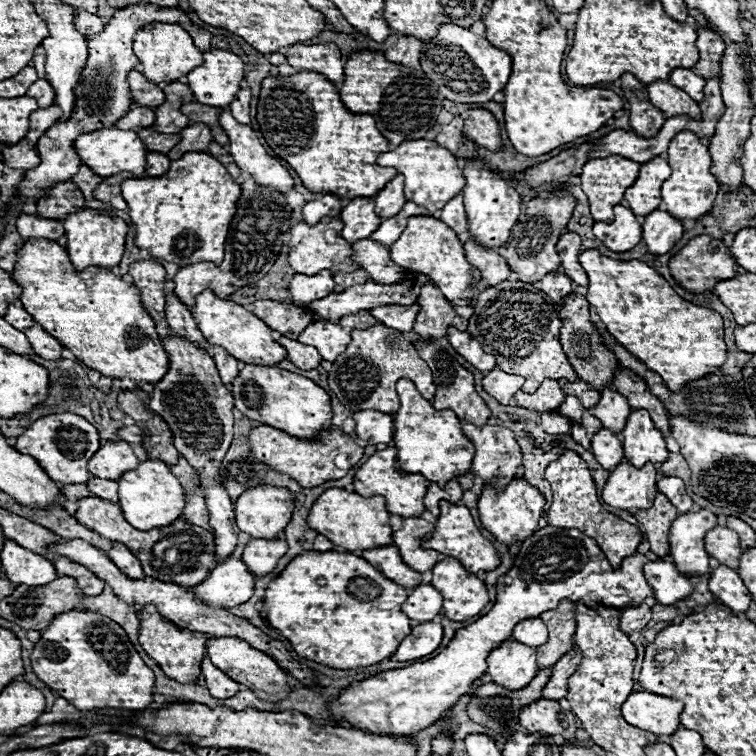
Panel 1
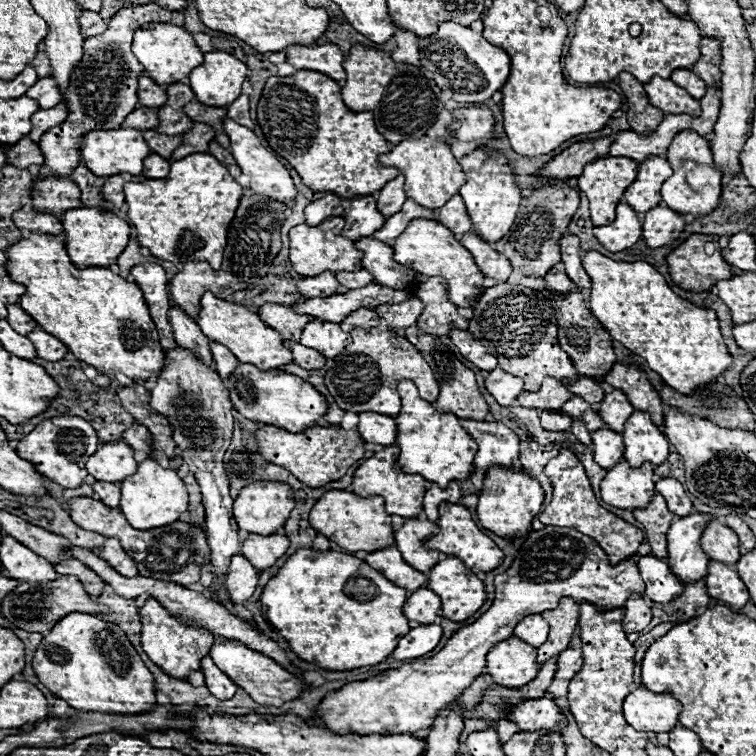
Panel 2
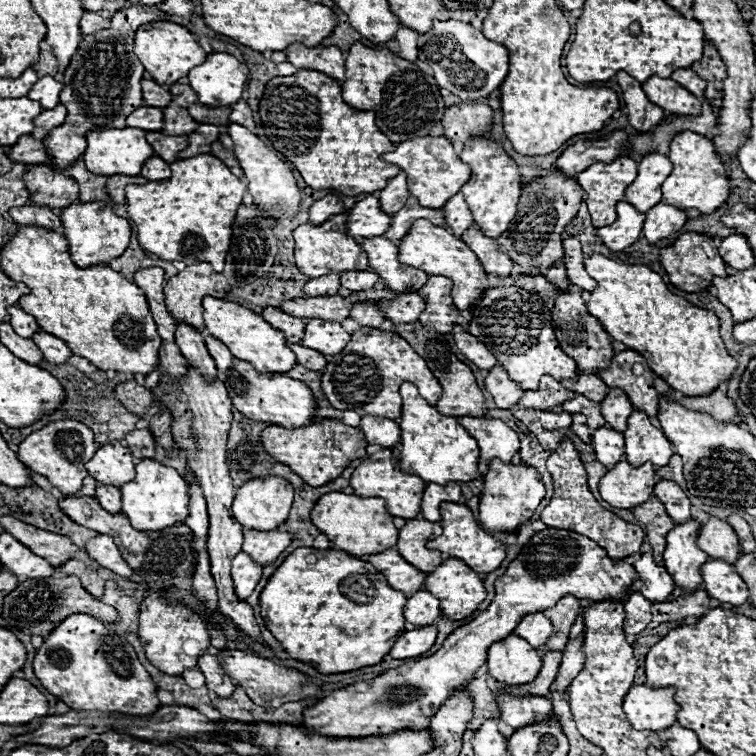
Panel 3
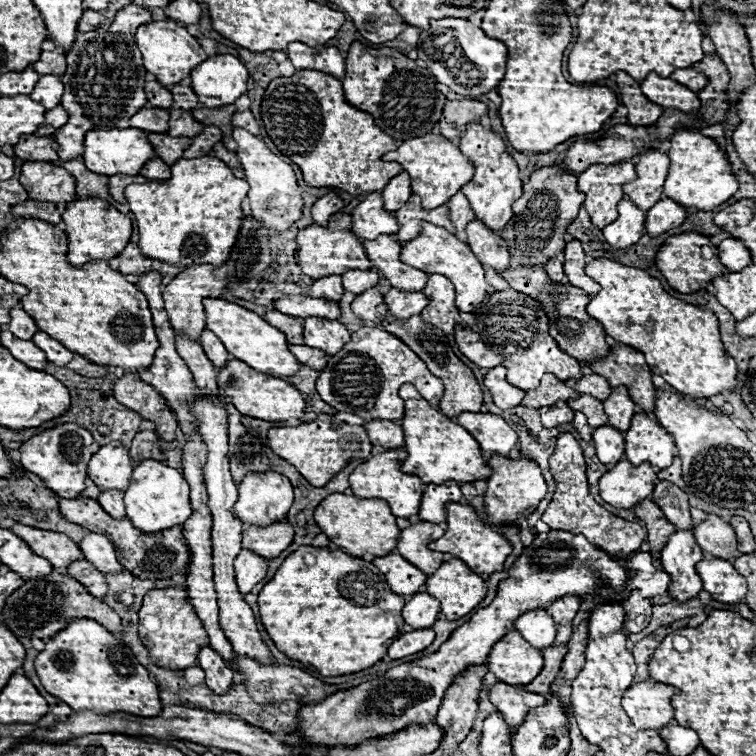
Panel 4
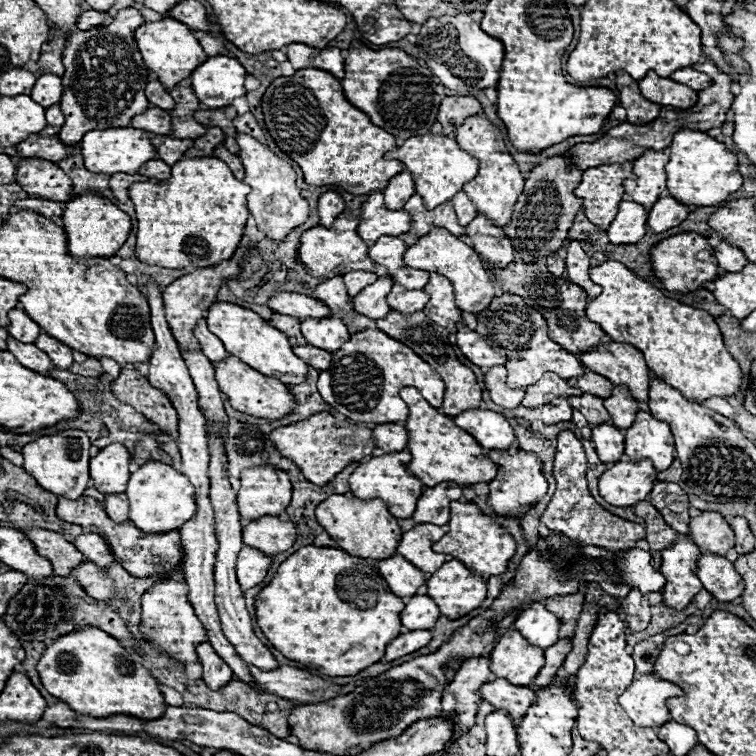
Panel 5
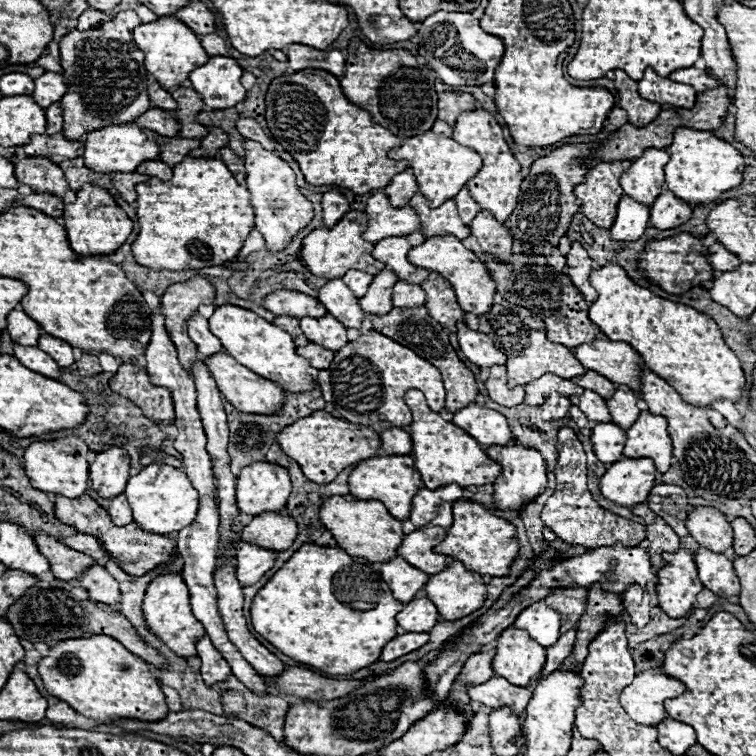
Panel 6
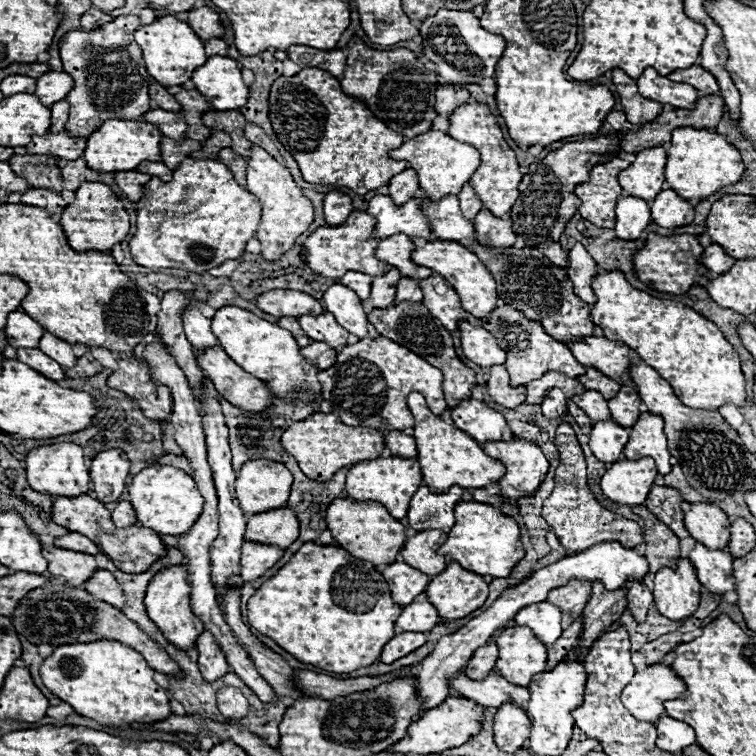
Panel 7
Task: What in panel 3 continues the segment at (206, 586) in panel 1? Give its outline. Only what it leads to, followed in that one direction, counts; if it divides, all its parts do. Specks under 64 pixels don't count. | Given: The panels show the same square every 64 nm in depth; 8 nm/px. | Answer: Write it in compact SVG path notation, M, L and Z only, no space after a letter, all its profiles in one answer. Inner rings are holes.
M238 554L232 560L232 580L234 580L234 590L238 594L240 600L246 600L252 590L256 588L256 584L262 578L262 566L258 566L250 556L246 554Z

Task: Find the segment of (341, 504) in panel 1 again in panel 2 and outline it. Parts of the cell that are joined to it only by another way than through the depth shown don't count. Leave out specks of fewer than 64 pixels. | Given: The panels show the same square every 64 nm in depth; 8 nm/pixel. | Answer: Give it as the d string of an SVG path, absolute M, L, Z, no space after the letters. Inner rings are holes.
M330 490L310 510L310 526L348 552L376 552L394 544L392 518L384 510L382 496L362 498L344 490ZM410 518L396 532L396 548L402 552L402 558L420 572L432 570L440 562L438 550L426 550L424 544L428 538L438 534L438 524L430 520Z

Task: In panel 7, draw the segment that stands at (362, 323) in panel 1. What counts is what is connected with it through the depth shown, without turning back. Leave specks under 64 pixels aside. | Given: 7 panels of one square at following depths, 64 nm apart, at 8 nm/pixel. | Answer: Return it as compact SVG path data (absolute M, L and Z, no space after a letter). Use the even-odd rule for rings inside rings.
M390 268L390 272L386 272L384 276L374 278L370 298L364 302L364 306L366 308L372 308L372 306L386 308L386 306L390 306L394 302L394 294L396 294L394 286L398 284L398 280L400 280L400 274L394 268Z

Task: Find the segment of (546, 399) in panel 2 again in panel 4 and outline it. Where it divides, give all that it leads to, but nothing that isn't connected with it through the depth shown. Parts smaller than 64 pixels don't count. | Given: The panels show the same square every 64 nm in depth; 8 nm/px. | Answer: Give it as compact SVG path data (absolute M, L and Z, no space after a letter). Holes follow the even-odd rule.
M544 374L540 386L534 390L528 390L520 404L528 408L542 408L542 406L552 406L554 402L570 400L570 398L578 398L578 392L568 388L554 374Z

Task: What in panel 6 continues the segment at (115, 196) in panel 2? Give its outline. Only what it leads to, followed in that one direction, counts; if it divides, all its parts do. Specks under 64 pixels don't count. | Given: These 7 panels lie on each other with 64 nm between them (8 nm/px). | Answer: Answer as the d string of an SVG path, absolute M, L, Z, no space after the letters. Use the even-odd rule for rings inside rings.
M116 172L112 178L112 184L116 186L116 190L122 194L122 198L126 202L136 202L136 190L134 186L138 186L138 182L146 182L148 176L138 174L138 172Z

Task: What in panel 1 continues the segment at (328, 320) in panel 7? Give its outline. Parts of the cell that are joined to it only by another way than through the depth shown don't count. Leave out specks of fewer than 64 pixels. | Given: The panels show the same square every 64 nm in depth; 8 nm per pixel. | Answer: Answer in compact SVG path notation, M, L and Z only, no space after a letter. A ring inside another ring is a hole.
M318 320L312 322L298 338L298 342L306 344L306 346L314 346L322 360L330 360L334 362L336 356L340 356L346 346L350 344L350 334L342 330L342 326L328 322L328 320Z

